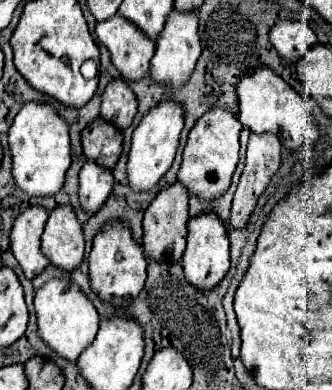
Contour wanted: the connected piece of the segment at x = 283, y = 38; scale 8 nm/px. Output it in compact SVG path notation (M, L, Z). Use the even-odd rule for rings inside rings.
M281 20L271 28L271 44L289 62L297 62L315 46L315 32L299 20Z

